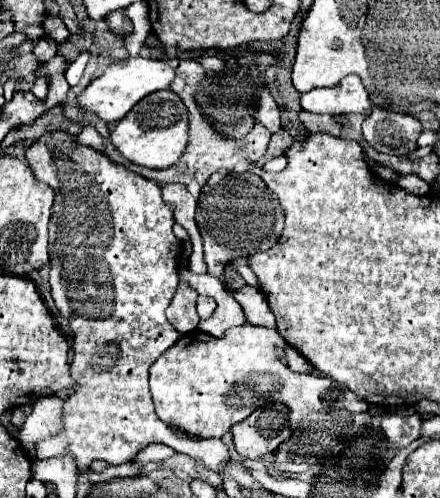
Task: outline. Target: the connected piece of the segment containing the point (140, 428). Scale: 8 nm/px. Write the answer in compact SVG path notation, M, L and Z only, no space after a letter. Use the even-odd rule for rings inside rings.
M66 131L44 133L38 141L24 147L24 159L34 175L56 191L48 243L50 293L74 333L72 377L78 383L78 389L64 401L64 431L54 439L40 441L36 445L36 458L72 453L78 467L88 469L96 459L104 459L110 465L128 463L150 443L164 443L180 453L202 459L206 467L218 471L228 459L228 447L222 439L192 441L172 433L158 419L148 387L148 367L182 337L164 313L178 287L176 257L182 253L182 241L172 233L172 211L162 201L158 183L112 163L92 147L80 145L76 135Z

